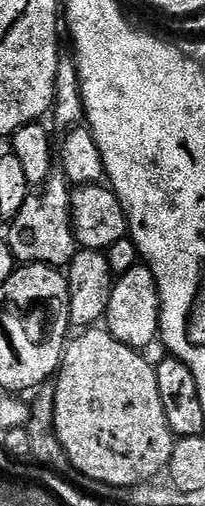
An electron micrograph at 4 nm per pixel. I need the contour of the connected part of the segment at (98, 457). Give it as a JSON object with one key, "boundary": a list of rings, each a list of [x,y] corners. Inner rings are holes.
{"boundary":[[[90,327],[78,338],[71,340],[67,344],[66,352],[62,354],[62,363],[56,374],[54,385],[56,387],[55,397],[55,435],[58,436],[68,459],[71,461],[73,468],[90,480],[90,483],[100,482],[112,485],[136,485],[142,481],[148,481],[158,472],[165,470],[172,459],[172,451],[176,436],[170,429],[169,421],[165,417],[164,403],[161,402],[160,388],[157,386],[157,371],[153,364],[142,358],[143,354],[139,350],[133,349],[132,346],[126,346],[118,338],[114,338],[106,327]]]}

